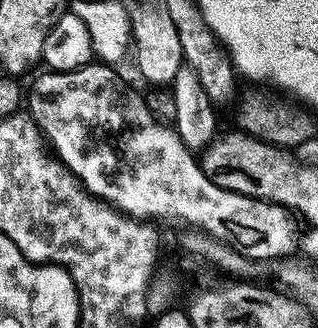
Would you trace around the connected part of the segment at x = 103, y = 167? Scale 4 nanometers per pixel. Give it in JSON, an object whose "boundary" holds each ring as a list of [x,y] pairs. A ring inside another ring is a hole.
{"boundary":[[[92,61],[75,71],[39,75],[25,99],[26,110],[43,130],[51,149],[91,195],[140,221],[184,219],[192,228],[207,231],[215,239],[242,251],[248,260],[282,260],[300,246],[301,228],[295,224],[297,219],[292,212],[277,203],[221,189],[221,185],[209,181],[196,152],[184,145],[174,126],[154,115],[146,98],[139,96],[115,70],[102,61]]]}

